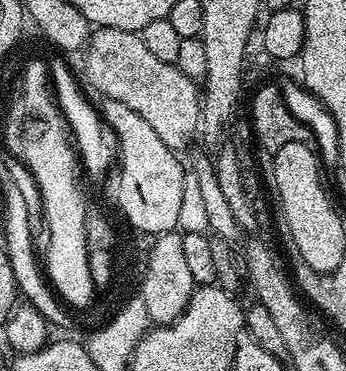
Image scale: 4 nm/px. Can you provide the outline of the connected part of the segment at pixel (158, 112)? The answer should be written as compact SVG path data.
M113 27L95 29L83 49L84 72L88 80L101 92L104 100L122 102L130 106L173 150L181 150L197 135L201 127L202 92L197 81L186 78L175 64L162 62L132 31Z

